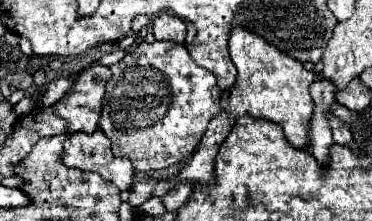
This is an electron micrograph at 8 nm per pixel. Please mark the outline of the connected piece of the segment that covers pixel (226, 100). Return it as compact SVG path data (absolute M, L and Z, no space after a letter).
M237 27L231 31L229 39L229 53L231 59L237 67L237 81L231 89L223 91L221 99L221 113L215 117L215 121L209 123L207 131L203 133L197 151L193 151L191 159L183 165L183 169L171 177L171 179L161 179L155 187L155 197L163 197L173 185L177 183L215 183L215 159L211 155L211 145L221 145L225 137L229 135L233 123L237 121L235 111L247 111L255 119L269 119L277 125L283 127L287 141L295 149L309 149L311 137L309 137L309 127L311 127L311 115L313 115L313 99L309 93L309 85L315 79L313 71L303 69L299 61L293 57L277 51L273 45L267 45L261 37Z

